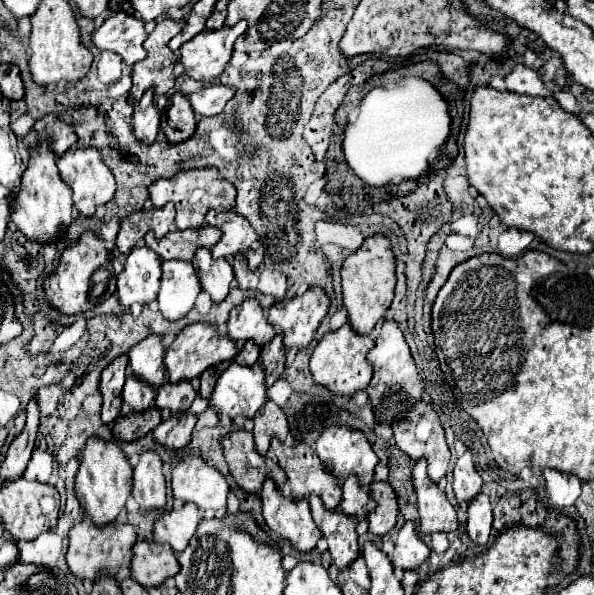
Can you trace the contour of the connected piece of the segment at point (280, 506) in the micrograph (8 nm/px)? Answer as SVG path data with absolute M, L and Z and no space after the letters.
M270 477L262 485L262 509L266 525L286 537L298 551L312 551L322 537L312 521L308 501L286 497Z

